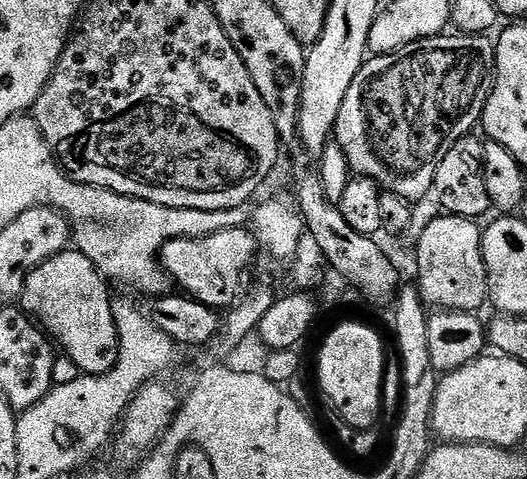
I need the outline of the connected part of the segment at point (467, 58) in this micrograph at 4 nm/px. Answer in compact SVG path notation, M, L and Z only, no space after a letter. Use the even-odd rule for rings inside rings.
M442 34L419 39L397 52L370 55L355 74L355 82L347 89L347 98L339 106L339 118L333 127L335 142L343 150L350 173L366 176L378 188L394 192L416 202L433 192L433 183L446 148L455 146L481 123L487 98L493 89L497 67L497 50L488 35Z

